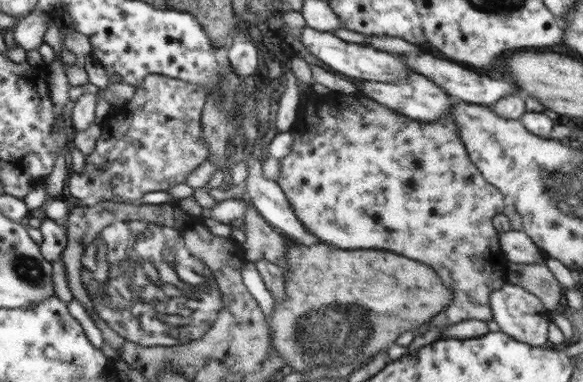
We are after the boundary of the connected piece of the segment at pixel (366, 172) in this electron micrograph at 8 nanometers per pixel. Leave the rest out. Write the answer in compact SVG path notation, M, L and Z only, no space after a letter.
M332 91L325 95L305 96L305 98L300 99L297 110L295 123L290 129L290 132L295 136L293 147L288 156L279 160L281 173L275 181L283 188L291 202L292 210L295 211L303 225L324 243L335 247L344 250L378 249L390 251L404 255L406 258L416 259L431 266L435 271L438 270L440 278L444 278L444 282L448 286L452 286L451 289L456 292L456 302L452 302L452 310L444 310L444 314L440 314L440 318L432 318L432 322L430 322L432 327L449 326L462 322L462 320L483 320L484 322L493 320L492 292L504 284L504 276L506 276L506 270L488 270L490 260L500 254L498 232L493 225L493 218L502 213L504 208L508 206L508 198L495 186L492 186L483 177L479 167L471 161L470 152L460 136L458 124L450 116L444 116L434 122L420 122L408 118L390 107L382 107L366 96L359 96L357 92L344 94Z

